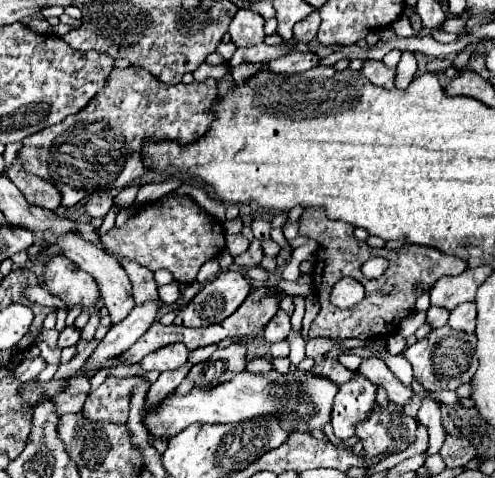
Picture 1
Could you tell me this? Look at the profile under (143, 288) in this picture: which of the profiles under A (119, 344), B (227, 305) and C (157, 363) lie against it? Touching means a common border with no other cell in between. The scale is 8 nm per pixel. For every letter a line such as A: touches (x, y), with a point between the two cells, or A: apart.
A: touches (147, 301)
B: apart
C: apart

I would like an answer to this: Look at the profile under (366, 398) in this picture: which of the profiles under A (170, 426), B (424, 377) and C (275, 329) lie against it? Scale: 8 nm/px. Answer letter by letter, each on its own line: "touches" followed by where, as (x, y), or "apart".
A: touches (332, 403)
B: apart
C: apart

